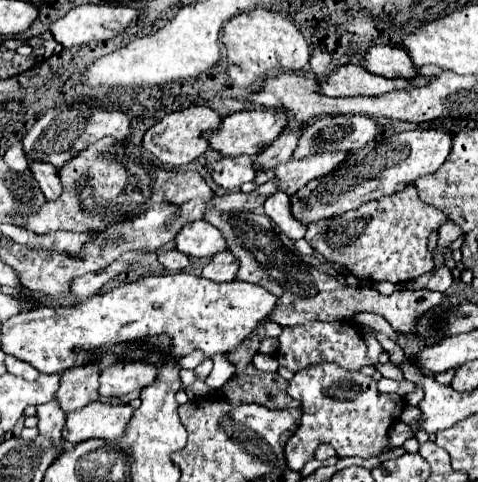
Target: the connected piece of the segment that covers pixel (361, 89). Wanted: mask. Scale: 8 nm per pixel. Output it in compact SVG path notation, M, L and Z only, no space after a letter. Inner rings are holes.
M362 65L336 67L326 79L320 81L320 91L330 97L358 97L358 95L382 95L394 89L414 87L406 79L386 79L370 75Z

